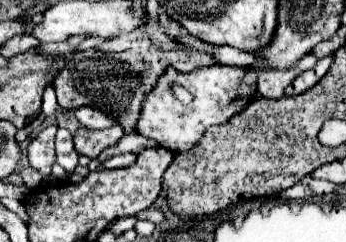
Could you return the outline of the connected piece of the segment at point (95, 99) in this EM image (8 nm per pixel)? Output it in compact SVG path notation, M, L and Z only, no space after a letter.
M145 31L131 33L131 37L115 37L107 43L101 43L99 47L73 53L65 67L55 77L55 93L57 101L65 109L77 109L83 105L95 105L97 109L103 109L111 113L125 129L125 133L135 133L135 121L139 117L139 105L143 103L145 93L149 93L155 87L155 81L159 79L159 73L167 65L173 65L181 73L193 71L203 65L215 65L217 61L195 49L179 49L175 53L163 53L163 49L151 49L149 37Z

